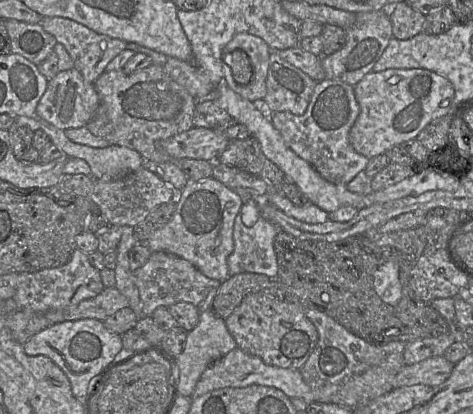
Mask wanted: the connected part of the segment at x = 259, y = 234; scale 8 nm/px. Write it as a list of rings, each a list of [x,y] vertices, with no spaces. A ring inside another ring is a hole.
[[[239,211],[233,226],[234,249],[227,259],[229,275],[257,273],[269,278],[275,277],[277,259],[273,242],[279,231],[279,227],[261,216],[253,226],[247,227]]]

